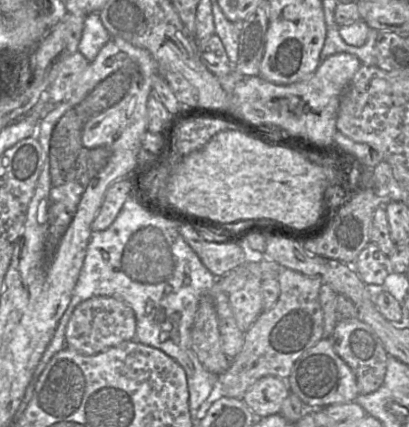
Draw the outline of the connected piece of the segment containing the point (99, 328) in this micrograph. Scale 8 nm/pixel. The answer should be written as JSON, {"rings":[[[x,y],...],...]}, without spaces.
{"rings":[[[94,296],[80,304],[71,315],[65,331],[65,346],[89,356],[134,339],[135,332],[135,314],[128,304],[109,296]]]}

